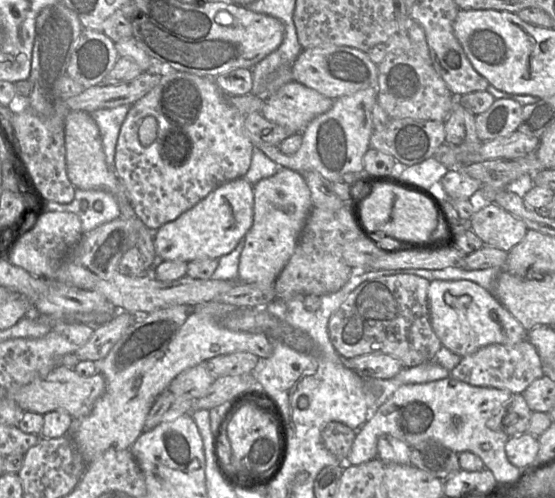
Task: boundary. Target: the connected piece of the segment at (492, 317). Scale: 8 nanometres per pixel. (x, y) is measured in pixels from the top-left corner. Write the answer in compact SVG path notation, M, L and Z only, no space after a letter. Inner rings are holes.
M435 280L427 290L433 331L442 346L464 357L491 344L514 345L527 339L520 322L486 289L469 280Z

